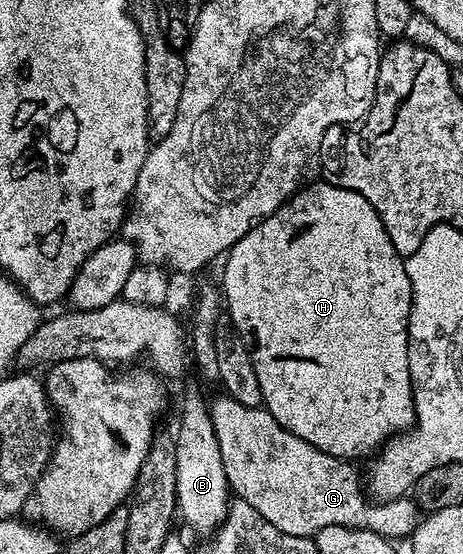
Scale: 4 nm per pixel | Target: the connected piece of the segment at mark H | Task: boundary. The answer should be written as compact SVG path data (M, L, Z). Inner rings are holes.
M310 182L285 202L271 217L255 224L241 240L224 256L225 272L219 278L219 287L223 292L223 303L227 308L229 322L234 323L245 342L245 348L251 353L251 361L255 365L255 377L259 377L259 389L264 410L270 411L295 437L315 445L336 459L358 461L364 455L372 456L388 439L402 434L413 426L417 410L413 407L413 386L411 385L411 369L409 368L409 314L413 290L407 277L407 269L402 255L395 253L395 245L391 245L391 237L387 237L387 229L375 213L371 201L351 189L336 182Z

